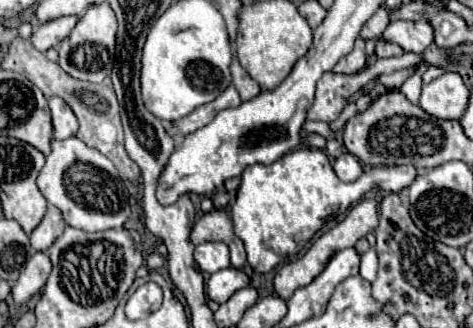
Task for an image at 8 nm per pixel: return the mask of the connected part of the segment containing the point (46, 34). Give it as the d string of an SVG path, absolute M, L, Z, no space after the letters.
M59 17L47 23L41 23L39 27L35 27L33 35L31 35L31 43L35 49L39 51L47 51L51 47L57 47L75 27L77 17Z

